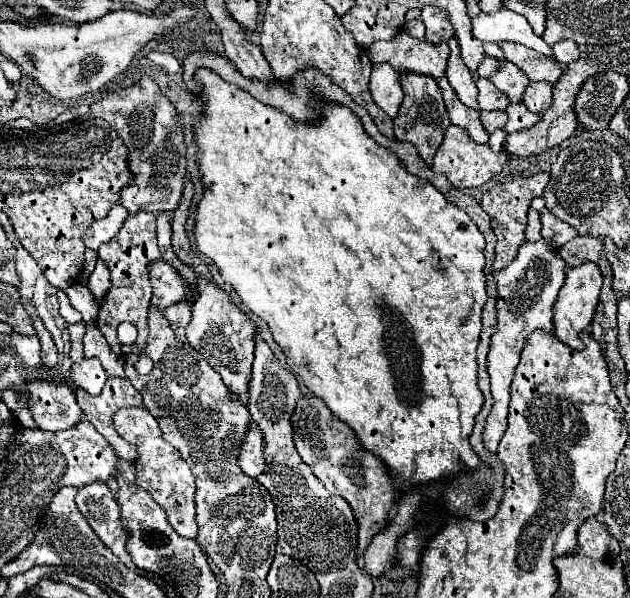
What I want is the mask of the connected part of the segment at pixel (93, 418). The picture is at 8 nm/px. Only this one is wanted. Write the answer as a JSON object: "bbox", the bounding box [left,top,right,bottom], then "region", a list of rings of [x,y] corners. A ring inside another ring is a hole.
{"bbox":[76,377,142,461],"region":[[[110,377],[100,395],[92,397],[84,391],[76,393],[76,401],[84,411],[86,419],[94,425],[94,429],[114,447],[116,455],[126,461],[136,461],[138,451],[132,443],[126,443],[112,427],[112,417],[120,407],[142,407],[140,393],[120,377]]]}

